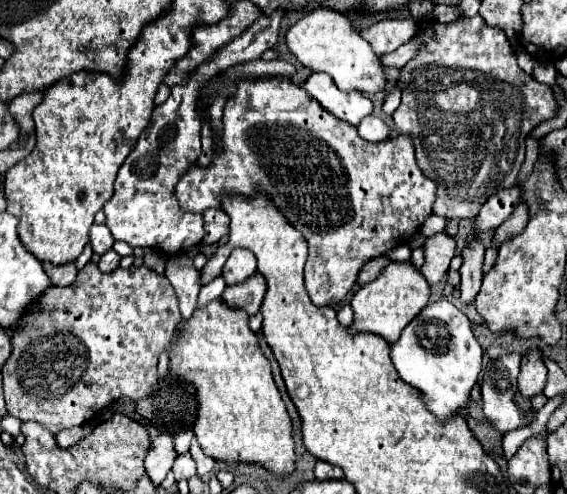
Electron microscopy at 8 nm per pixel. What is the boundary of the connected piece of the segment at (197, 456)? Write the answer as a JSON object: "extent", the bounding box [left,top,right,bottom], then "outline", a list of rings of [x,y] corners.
{"extent":[191,438,215,476],"outline":[[[193,438],[193,444],[191,444],[191,452],[193,452],[193,460],[197,462],[197,474],[199,476],[207,476],[207,474],[211,474],[215,470],[215,460],[209,458],[201,450],[201,446],[199,446],[199,442],[195,438]]]}

